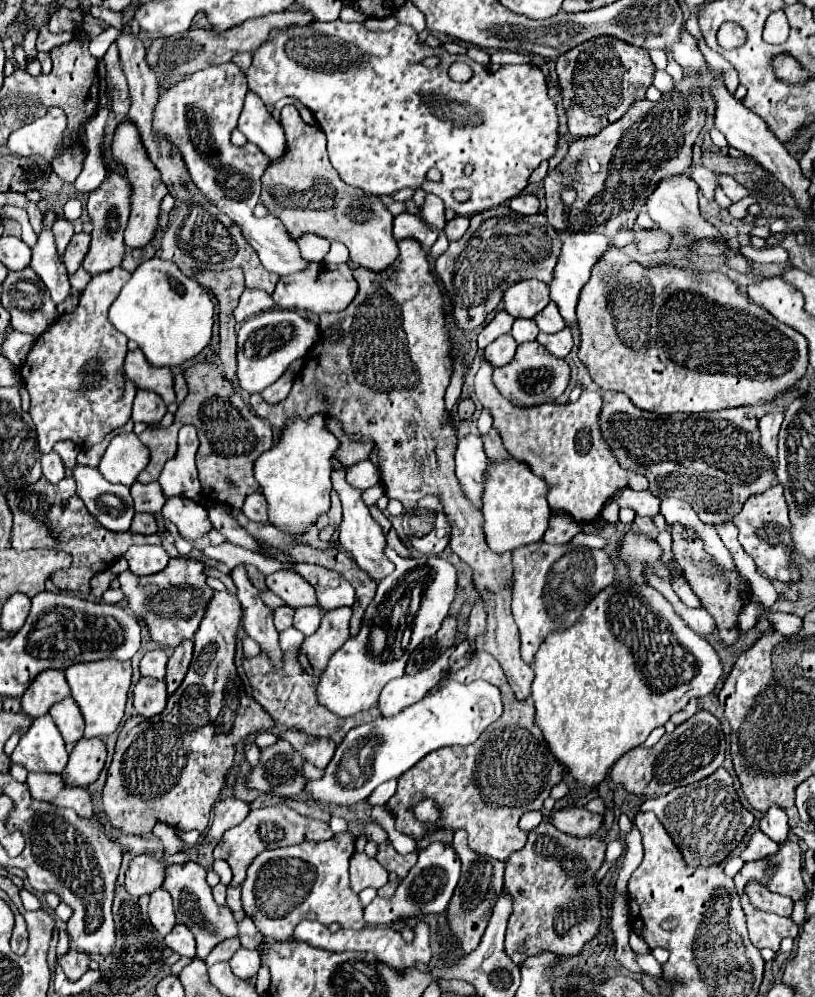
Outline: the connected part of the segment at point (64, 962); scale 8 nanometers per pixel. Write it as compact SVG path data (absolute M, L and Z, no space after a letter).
M70 949L70 952L62 958L58 958L58 964L64 968L64 974L70 980L78 980L88 971L88 964L91 962L90 956L84 952Z

